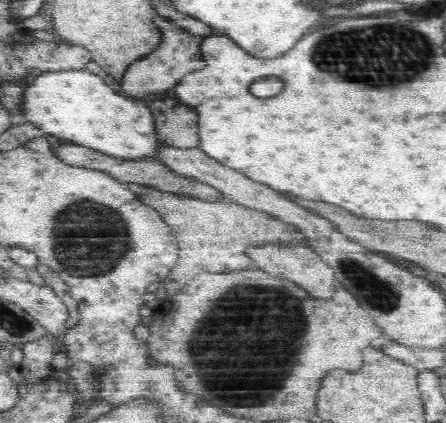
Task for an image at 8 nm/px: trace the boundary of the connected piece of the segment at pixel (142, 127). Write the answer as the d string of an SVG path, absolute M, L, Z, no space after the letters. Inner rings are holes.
M60 70L37 76L26 89L25 111L17 119L33 122L44 133L96 148L119 159L156 158L163 145L149 101L114 92L100 76L88 70Z

